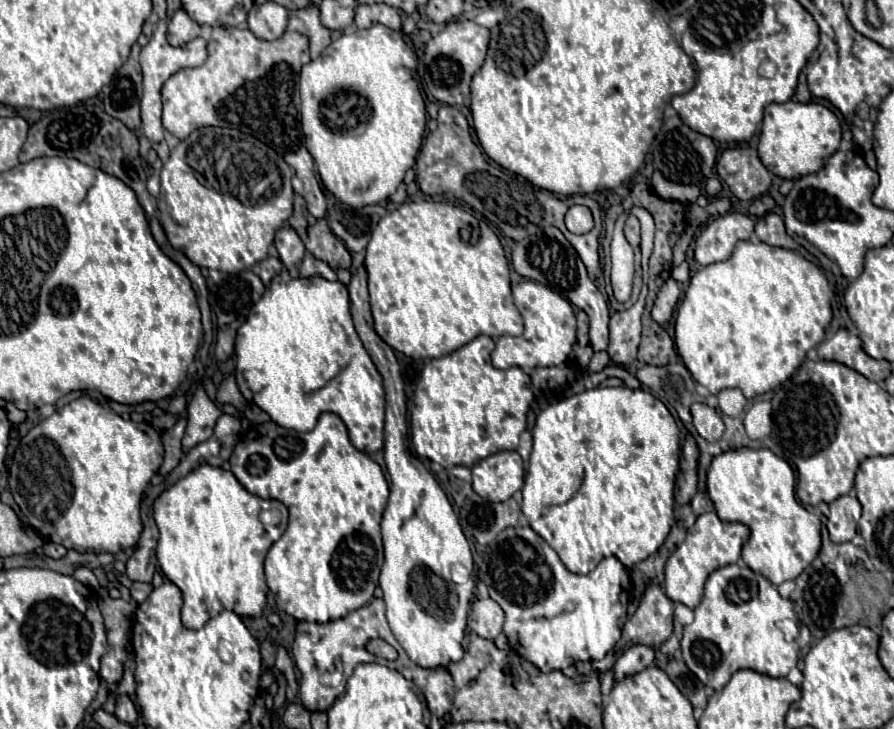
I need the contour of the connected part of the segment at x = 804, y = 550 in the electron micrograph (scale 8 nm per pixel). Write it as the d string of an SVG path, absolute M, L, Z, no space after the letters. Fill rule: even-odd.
M733 447L715 455L707 469L707 491L721 521L739 521L751 529L743 561L773 585L795 579L819 553L821 521L795 499L795 471L771 449Z

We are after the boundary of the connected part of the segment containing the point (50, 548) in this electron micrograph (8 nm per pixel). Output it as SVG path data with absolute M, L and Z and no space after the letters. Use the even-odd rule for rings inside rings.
M47 541L45 547L41 547L41 549L47 557L53 557L53 559L61 559L67 553L67 549L63 545L57 545L57 543L51 543L51 541Z

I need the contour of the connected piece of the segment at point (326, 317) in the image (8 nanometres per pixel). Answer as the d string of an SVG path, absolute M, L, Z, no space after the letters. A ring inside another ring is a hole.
M283 269L273 277L263 297L251 307L247 321L237 329L235 355L235 377L243 397L259 405L277 425L295 431L311 431L317 423L317 417L325 411L331 411L343 419L349 429L351 443L359 451L371 455L383 447L383 381L353 327L349 313L349 293L341 281L327 281L321 275L295 279L287 269Z

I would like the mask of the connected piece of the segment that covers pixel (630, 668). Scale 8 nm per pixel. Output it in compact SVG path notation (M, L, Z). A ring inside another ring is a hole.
M633 645L631 649L627 649L615 663L613 671L615 671L615 681L621 681L623 677L629 677L631 673L639 673L647 667L653 665L655 659L655 651L645 647L645 645Z

